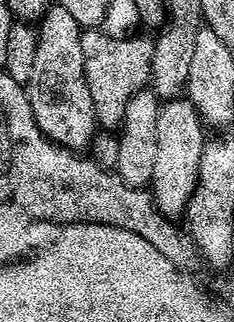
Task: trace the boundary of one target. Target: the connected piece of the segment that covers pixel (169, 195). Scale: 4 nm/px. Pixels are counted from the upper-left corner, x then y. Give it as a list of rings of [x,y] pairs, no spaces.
[[[176,96],[162,103],[157,116],[157,152],[153,163],[153,176],[149,193],[155,209],[167,218],[182,219],[187,213],[187,202],[193,196],[193,188],[199,179],[201,152],[205,141],[204,123],[199,119],[195,106],[186,96]]]

